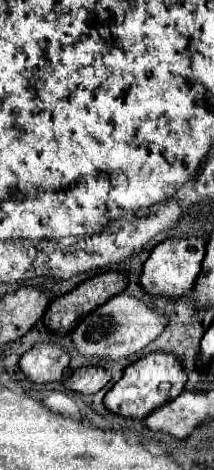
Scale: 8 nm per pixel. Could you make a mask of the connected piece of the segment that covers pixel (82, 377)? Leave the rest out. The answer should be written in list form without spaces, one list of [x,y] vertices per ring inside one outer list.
[[[79,368],[67,380],[63,380],[63,386],[79,394],[95,394],[109,380],[111,380],[111,374],[105,372],[103,368]]]

